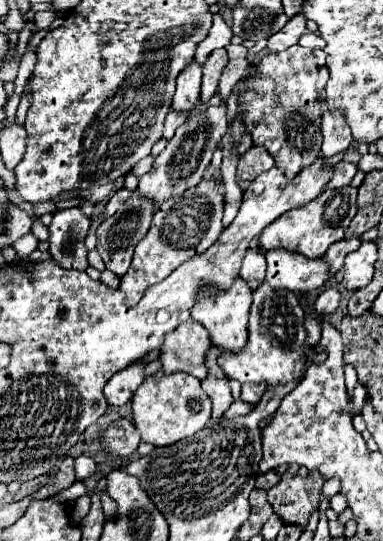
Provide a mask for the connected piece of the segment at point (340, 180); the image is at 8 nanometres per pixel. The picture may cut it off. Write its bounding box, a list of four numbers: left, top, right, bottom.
[328,162,358,188]

